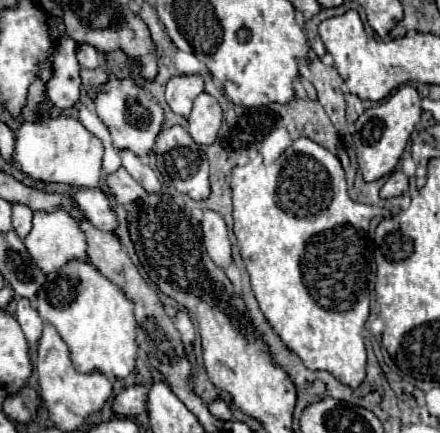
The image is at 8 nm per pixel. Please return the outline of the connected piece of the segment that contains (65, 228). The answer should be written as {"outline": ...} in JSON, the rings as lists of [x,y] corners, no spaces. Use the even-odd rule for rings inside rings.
{"outline":[[[58,207],[54,211],[34,211],[34,221],[32,221],[32,231],[30,235],[24,239],[26,249],[30,251],[32,259],[36,261],[36,265],[46,271],[58,271],[60,267],[64,267],[68,261],[76,259],[76,261],[86,261],[90,263],[88,255],[86,255],[86,235],[80,229],[80,219],[72,217],[64,207]]]}

